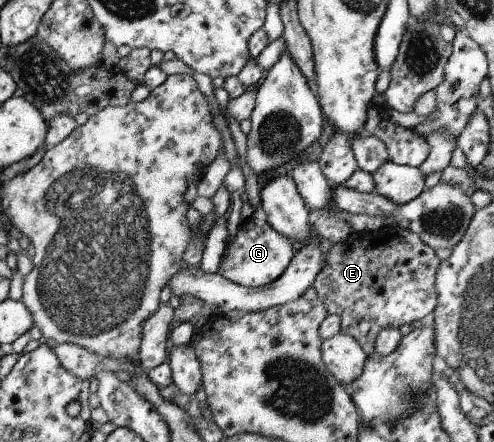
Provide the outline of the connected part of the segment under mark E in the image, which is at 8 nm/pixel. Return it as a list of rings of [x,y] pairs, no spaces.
[[[394,228],[394,232],[388,232],[386,236],[382,232],[384,230],[371,235],[353,231],[342,242],[332,243],[325,266],[317,274],[313,284],[329,314],[341,318],[341,332],[355,338],[368,356],[374,354],[376,337],[383,328],[398,329],[403,324],[416,322],[430,314],[437,305],[435,274],[441,260],[436,251],[409,230]]]

